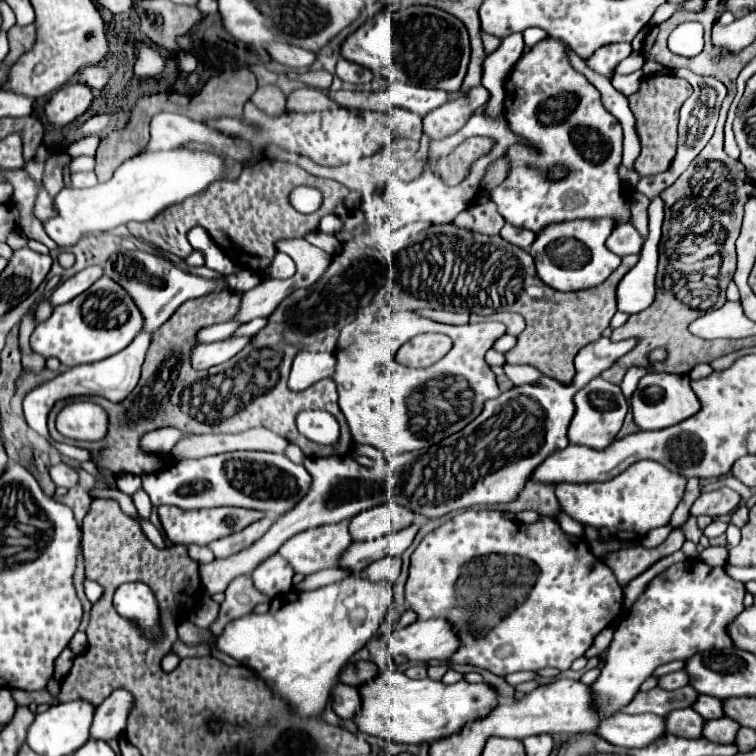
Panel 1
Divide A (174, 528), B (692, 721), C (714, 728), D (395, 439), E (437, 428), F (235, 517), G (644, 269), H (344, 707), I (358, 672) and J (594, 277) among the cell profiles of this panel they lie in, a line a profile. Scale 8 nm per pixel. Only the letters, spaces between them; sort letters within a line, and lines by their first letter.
A F
B
C
D E
G
H
I
J

